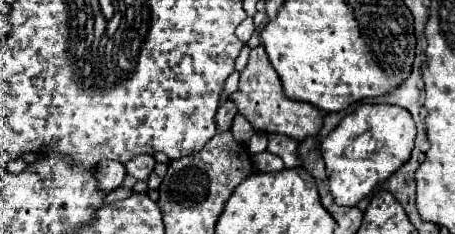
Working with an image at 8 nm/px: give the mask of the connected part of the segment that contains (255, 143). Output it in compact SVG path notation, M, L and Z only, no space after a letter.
M255 132L253 138L249 140L249 152L255 154L255 152L263 152L265 148L267 148L267 134Z

